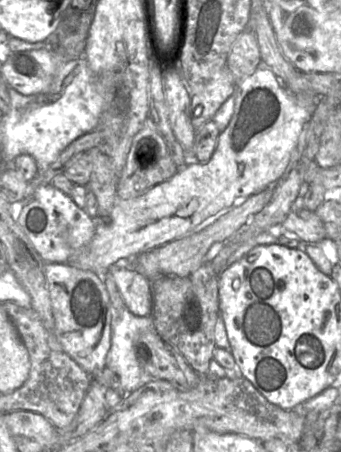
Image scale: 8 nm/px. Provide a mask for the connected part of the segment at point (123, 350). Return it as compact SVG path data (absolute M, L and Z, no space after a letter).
M123 309L118 320L111 321L111 346L106 357L106 367L127 393L140 386L141 367L137 361L134 345L137 337L153 329L152 316L136 316Z

